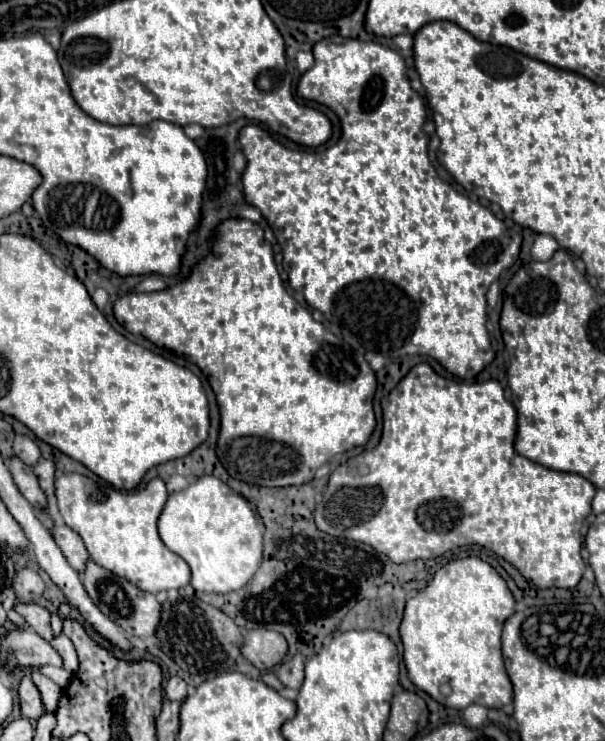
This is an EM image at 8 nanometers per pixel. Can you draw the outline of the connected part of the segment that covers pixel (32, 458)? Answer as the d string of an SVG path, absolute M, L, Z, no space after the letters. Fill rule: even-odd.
M21 434L15 436L13 452L15 452L15 456L17 456L21 462L25 462L27 466L35 466L37 460L39 460L39 456L41 456L39 446L37 446L29 436L21 436Z

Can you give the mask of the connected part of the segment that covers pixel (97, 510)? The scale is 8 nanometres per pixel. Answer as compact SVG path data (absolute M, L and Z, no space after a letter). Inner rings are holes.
M61 474L55 478L55 496L65 524L83 538L91 560L105 570L127 578L131 584L139 586L139 590L151 594L189 584L191 572L187 562L173 554L161 542L157 532L157 518L167 500L167 488L161 478L149 480L141 490L127 492L115 490L109 484L93 482L81 474Z

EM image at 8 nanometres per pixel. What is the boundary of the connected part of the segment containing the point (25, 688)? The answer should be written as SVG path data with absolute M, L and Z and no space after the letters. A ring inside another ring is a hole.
M23 676L21 678L19 688L17 688L17 694L19 694L19 706L21 706L21 714L23 716L27 716L31 720L37 720L39 716L45 714L43 704L41 704L41 696L39 696L39 690L31 682L31 676Z

